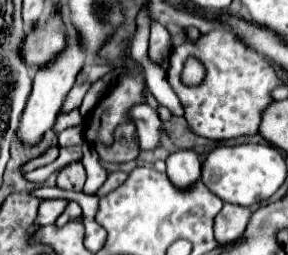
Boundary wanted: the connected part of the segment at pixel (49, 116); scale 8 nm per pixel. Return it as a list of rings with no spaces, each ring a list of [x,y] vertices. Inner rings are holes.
[[[70,33],[70,37],[68,37],[68,49],[56,61],[52,61],[50,65],[46,65],[44,69],[40,69],[36,73],[34,83],[32,83],[32,93],[30,93],[28,103],[26,103],[26,109],[24,109],[24,115],[22,115],[22,121],[20,121],[20,129],[18,129],[18,137],[22,141],[36,143],[36,141],[42,139],[42,135],[50,127],[54,127],[56,115],[62,109],[62,103],[64,103],[68,91],[72,89],[78,71],[82,69],[84,59],[86,59],[86,55],[84,55],[84,49],[80,47],[78,39],[76,39],[76,33]]]

